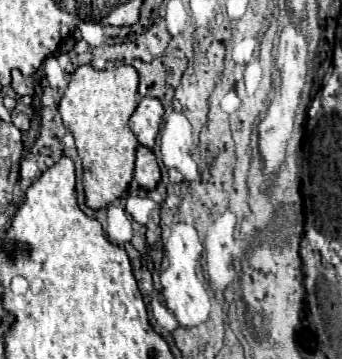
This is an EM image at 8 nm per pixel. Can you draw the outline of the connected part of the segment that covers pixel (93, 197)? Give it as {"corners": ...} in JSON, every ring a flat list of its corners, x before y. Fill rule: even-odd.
{"corners":[[91,65,75,69,67,91,61,97,59,113,63,125,73,133,77,153,83,161,85,199,91,209,101,209,119,199,133,179,137,137,129,129,129,117,137,109,139,73,133,65,119,65,97,71]]}

